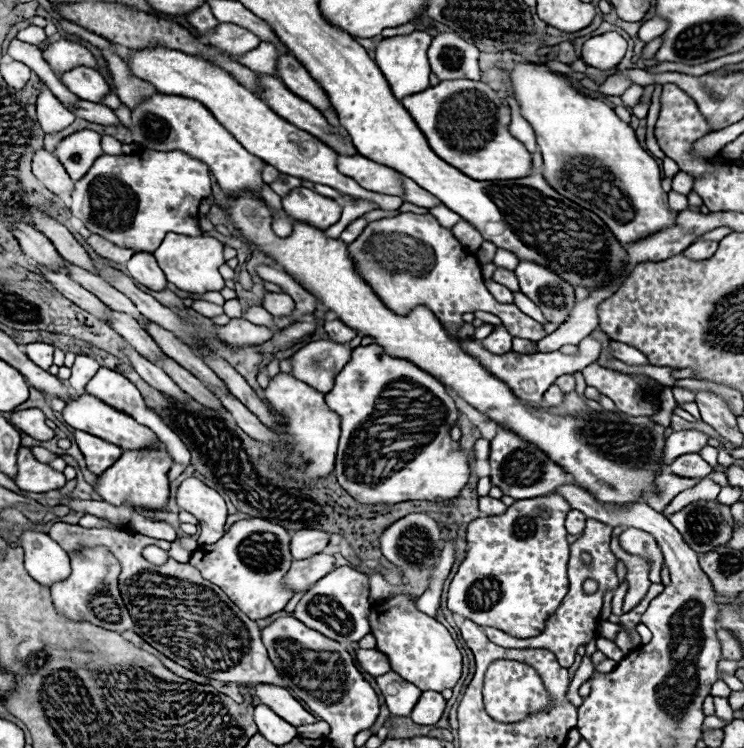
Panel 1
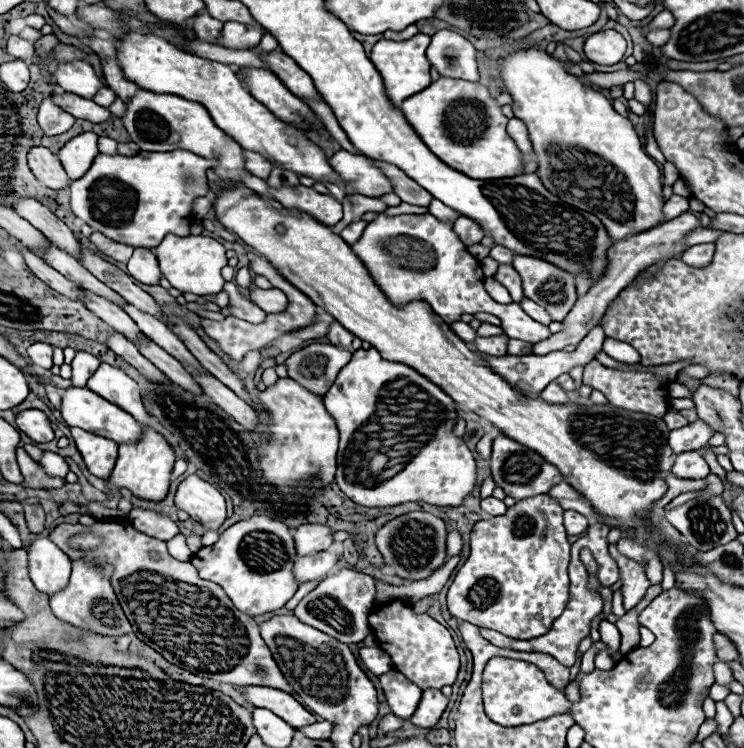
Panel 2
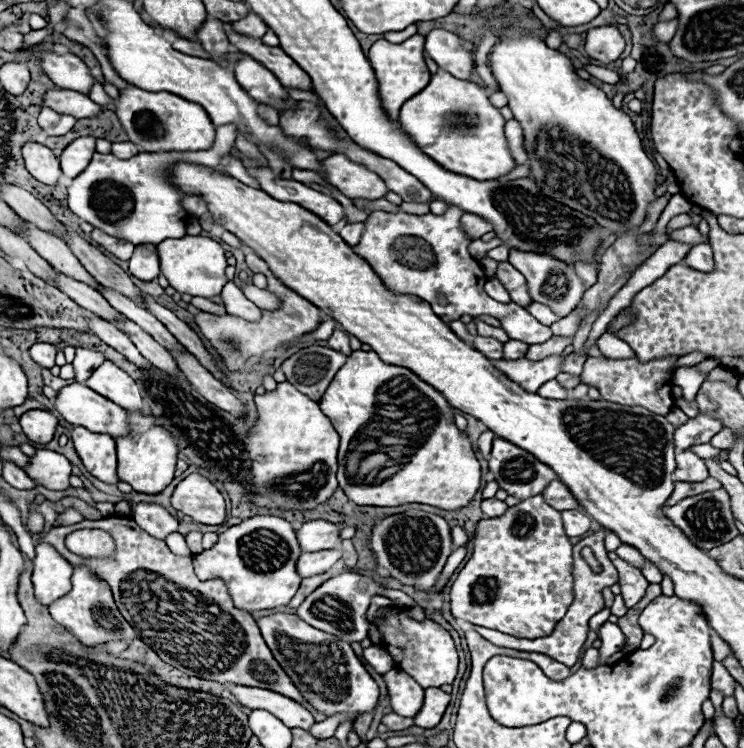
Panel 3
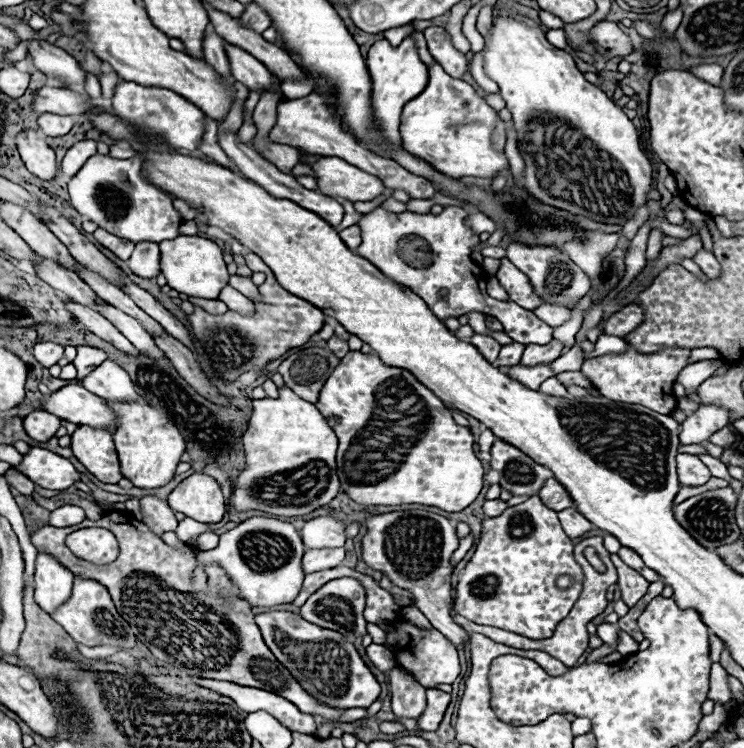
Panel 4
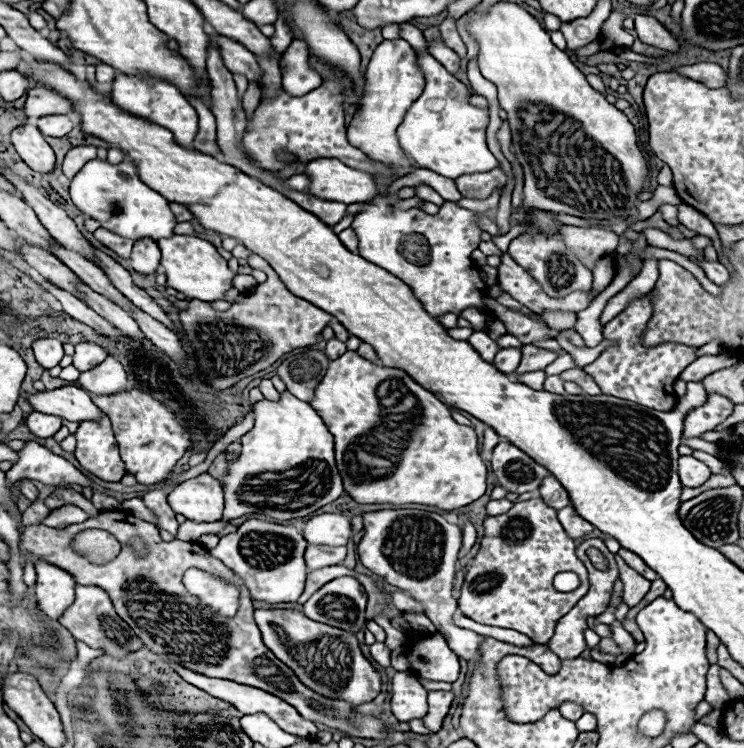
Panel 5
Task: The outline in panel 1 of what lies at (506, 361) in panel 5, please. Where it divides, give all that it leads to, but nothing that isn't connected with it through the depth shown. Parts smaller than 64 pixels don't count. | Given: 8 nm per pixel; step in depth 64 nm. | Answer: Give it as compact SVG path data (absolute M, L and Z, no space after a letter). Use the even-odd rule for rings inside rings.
M514 338L512 340L512 350L518 352L518 354L530 354L530 352L536 352L536 342L528 342L528 340L522 340L522 338Z

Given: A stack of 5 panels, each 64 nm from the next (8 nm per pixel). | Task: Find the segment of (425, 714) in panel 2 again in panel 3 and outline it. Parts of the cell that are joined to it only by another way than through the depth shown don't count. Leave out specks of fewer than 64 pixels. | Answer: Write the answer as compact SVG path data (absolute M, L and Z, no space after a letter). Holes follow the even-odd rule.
M428 688L426 698L424 698L424 706L416 714L414 724L420 728L434 728L440 722L448 704L450 704L450 694L442 692L440 688Z

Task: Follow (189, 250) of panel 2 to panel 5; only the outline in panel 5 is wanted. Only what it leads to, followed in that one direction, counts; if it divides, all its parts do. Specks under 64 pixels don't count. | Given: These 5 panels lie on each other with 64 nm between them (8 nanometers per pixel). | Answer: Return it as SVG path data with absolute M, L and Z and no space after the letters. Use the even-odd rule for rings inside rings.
M174 234L170 238L162 238L158 242L162 250L162 268L168 276L168 286L182 292L188 300L202 300L202 302L216 302L224 300L226 292L232 290L232 282L236 272L228 268L228 262L216 252L216 248L202 238Z

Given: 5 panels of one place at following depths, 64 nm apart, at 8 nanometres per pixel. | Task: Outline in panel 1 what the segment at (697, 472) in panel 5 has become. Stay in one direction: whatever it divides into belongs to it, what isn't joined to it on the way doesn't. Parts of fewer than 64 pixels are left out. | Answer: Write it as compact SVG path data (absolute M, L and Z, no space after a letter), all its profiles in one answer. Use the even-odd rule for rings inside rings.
M684 454L684 456L676 458L668 466L668 470L682 478L704 478L712 472L712 468L700 458L700 454Z

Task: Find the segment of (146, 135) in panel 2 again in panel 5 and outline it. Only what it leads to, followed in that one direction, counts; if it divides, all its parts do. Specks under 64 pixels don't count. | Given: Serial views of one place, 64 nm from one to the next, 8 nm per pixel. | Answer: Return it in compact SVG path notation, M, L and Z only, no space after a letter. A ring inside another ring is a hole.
M116 72L116 78L112 82L112 102L134 116L152 120L152 122L160 124L162 128L168 128L174 134L174 140L186 148L192 144L192 140L198 132L196 110L188 104L188 100L182 96L182 92L166 80L152 78L152 76L140 78L140 76L128 76L128 74Z

